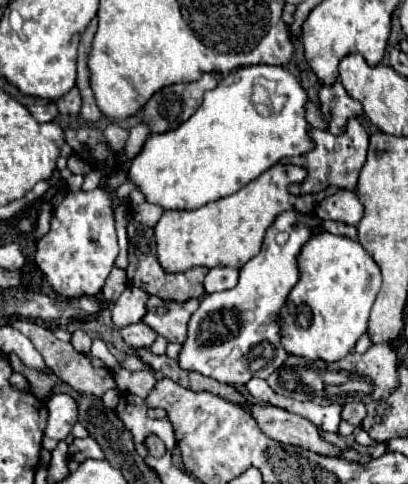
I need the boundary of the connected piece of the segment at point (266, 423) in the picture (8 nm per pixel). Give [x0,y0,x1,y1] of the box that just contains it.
[242,403,370,463]

